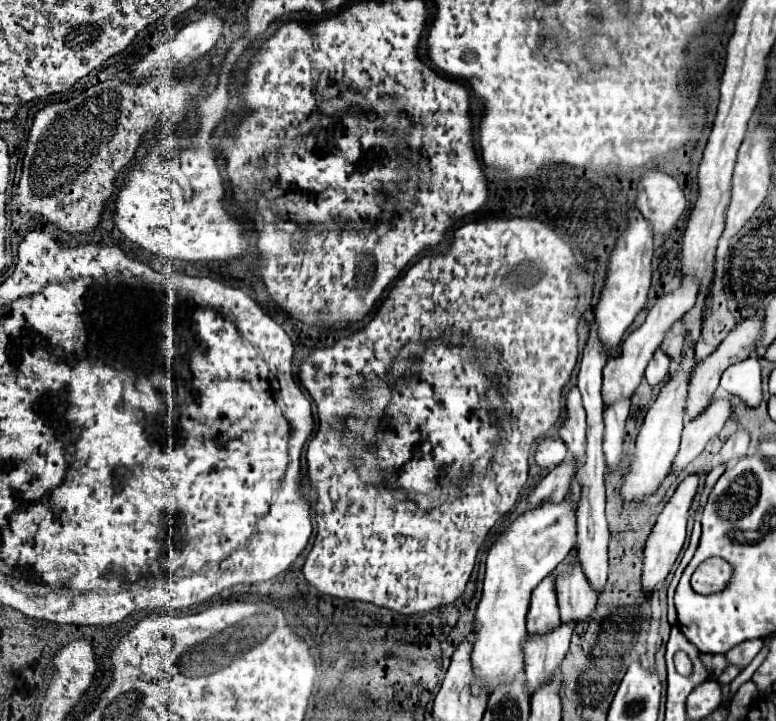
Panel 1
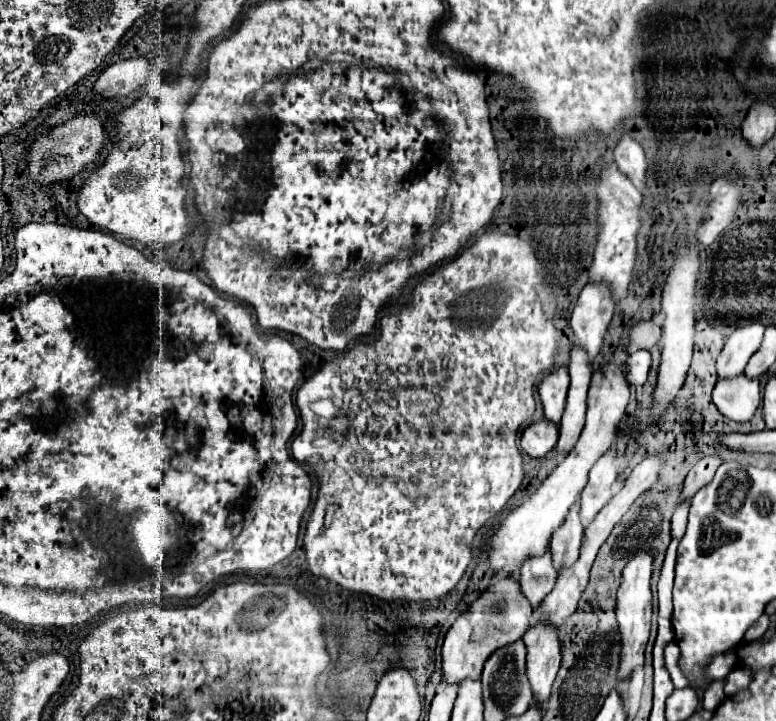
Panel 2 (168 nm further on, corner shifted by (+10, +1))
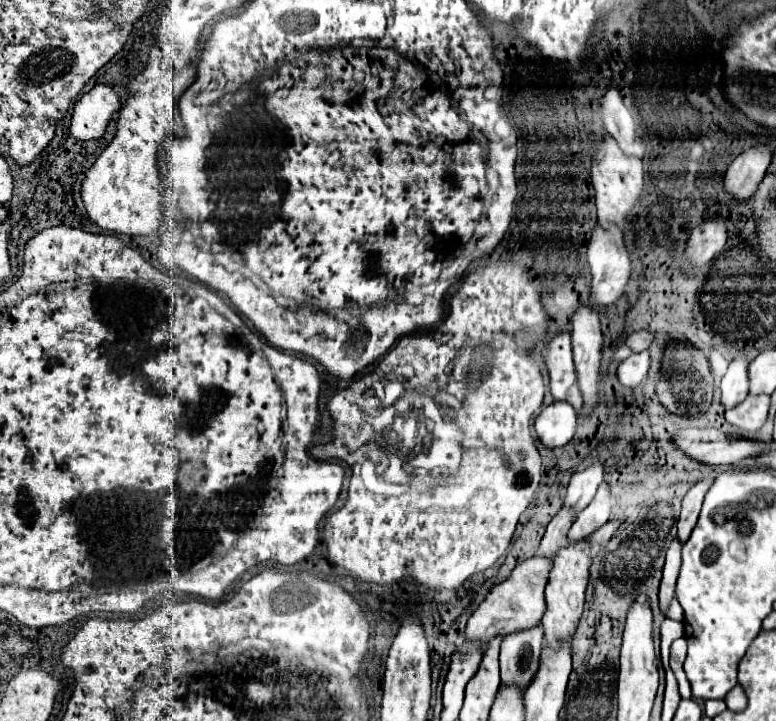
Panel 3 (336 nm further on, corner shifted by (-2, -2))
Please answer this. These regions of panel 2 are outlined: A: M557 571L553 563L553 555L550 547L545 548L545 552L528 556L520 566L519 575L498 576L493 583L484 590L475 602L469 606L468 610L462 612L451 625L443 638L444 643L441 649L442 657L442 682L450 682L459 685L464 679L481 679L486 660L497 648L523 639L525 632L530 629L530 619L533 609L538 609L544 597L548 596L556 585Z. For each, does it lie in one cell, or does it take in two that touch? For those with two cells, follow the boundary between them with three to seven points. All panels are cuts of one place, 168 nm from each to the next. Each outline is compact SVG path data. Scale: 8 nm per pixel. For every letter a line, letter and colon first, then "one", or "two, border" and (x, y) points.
A: two, border (518, 576), (520, 591), (533, 608)

